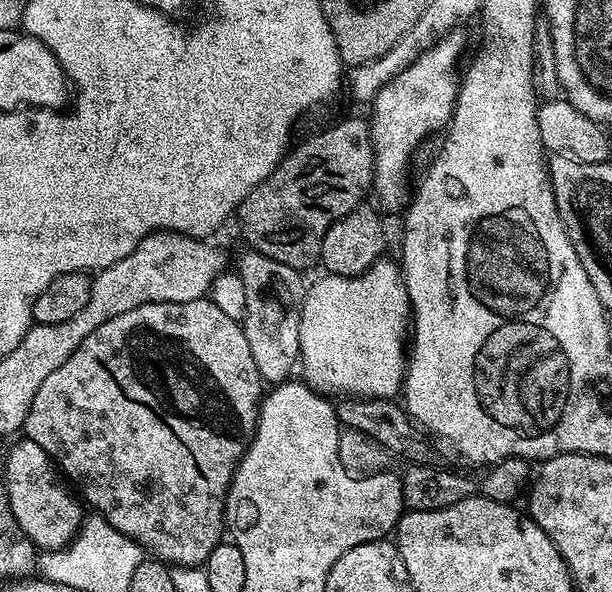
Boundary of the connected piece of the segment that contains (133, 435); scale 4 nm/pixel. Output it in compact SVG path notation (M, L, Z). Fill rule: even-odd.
M209 297L187 302L149 302L140 308L132 308L132 312L112 316L108 324L100 324L100 328L96 328L92 336L85 338L80 348L76 348L76 352L72 352L72 356L68 356L68 360L64 360L64 364L60 364L60 368L56 368L56 372L52 372L52 376L44 380L44 384L40 384L40 392L36 392L32 408L28 408L24 434L40 444L40 448L44 448L46 455L73 483L76 490L78 485L77 493L84 499L87 507L95 506L98 509L95 511L101 517L106 518L120 532L124 532L124 536L137 542L143 551L150 553L151 550L155 559L175 567L198 568L206 563L212 548L223 541L226 493L230 481L234 479L234 470L238 467L239 460L254 438L254 430L258 427L258 408L263 397L264 383L260 372L256 372L256 360L252 360L252 352L248 349L248 340L239 319L224 316L224 312L220 312L220 308L216 308Z

